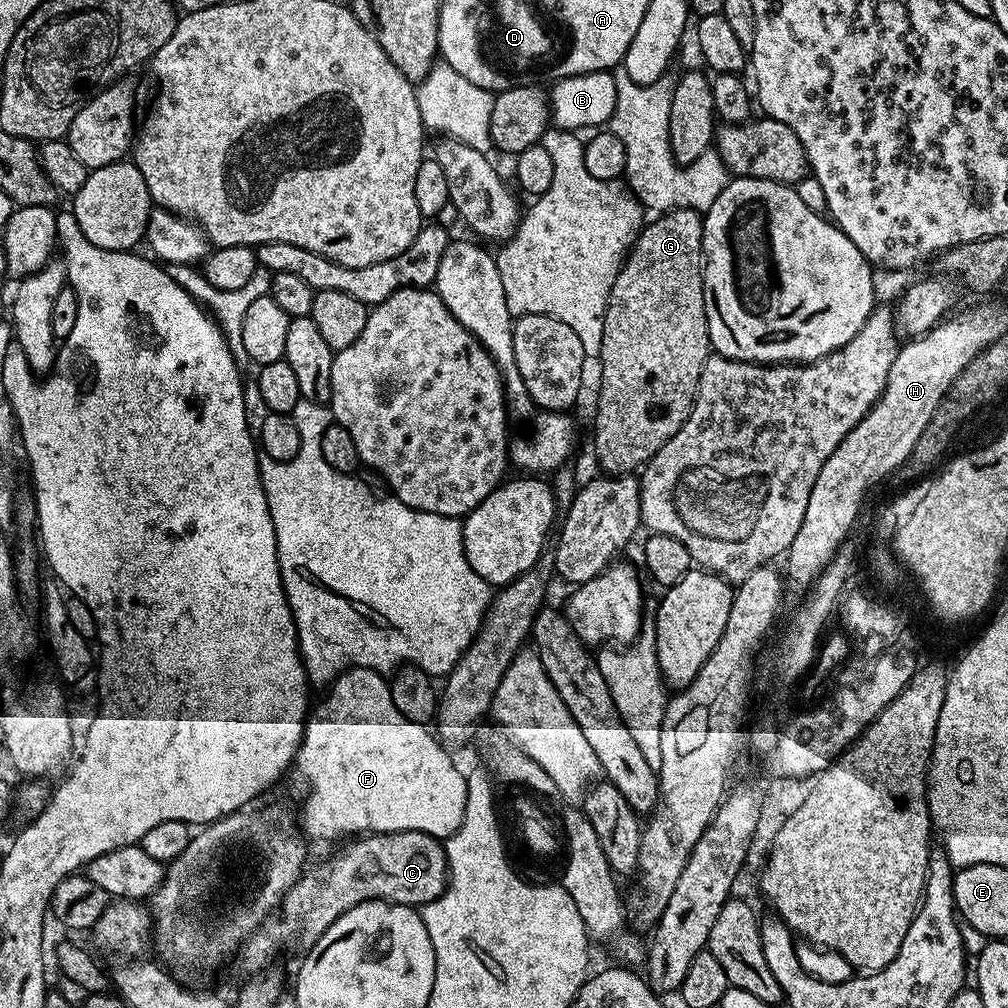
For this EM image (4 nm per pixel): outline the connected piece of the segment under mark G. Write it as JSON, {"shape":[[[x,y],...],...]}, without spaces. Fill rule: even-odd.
{"shape":[[[674,209],[655,217],[656,221],[645,223],[641,227],[626,259],[620,265],[614,286],[610,290],[608,309],[604,315],[602,330],[602,350],[598,357],[600,363],[600,397],[596,400],[596,460],[600,463],[599,471],[609,476],[623,476],[643,469],[674,434],[688,421],[692,413],[692,404],[696,401],[696,391],[700,385],[700,375],[704,363],[708,360],[712,343],[706,322],[706,302],[704,301],[704,218],[693,209]]]}

